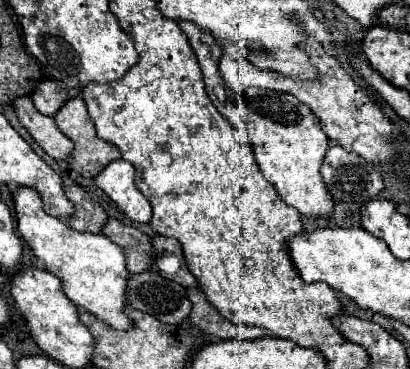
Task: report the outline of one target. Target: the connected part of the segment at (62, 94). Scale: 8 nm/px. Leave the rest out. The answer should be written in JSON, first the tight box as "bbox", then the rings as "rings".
{"bbox":[30,80,68,116],"rings":[[[42,80],[32,90],[30,98],[32,98],[38,112],[42,112],[46,116],[54,116],[56,108],[60,108],[68,100],[68,92],[64,86],[60,86],[54,80],[46,80],[46,82]]]}

